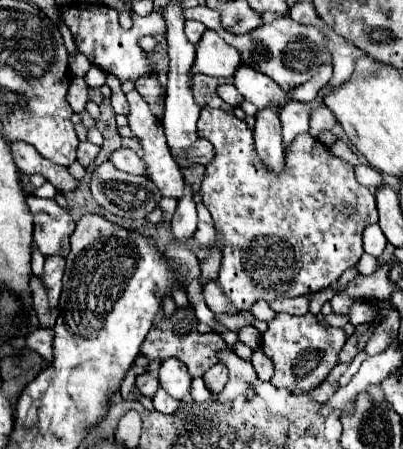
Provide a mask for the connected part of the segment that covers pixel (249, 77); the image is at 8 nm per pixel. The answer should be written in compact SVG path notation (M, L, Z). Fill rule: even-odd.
M241 65L233 77L233 85L243 95L243 99L251 101L257 109L269 107L269 101L291 101L285 91L263 73L253 71L247 65Z

